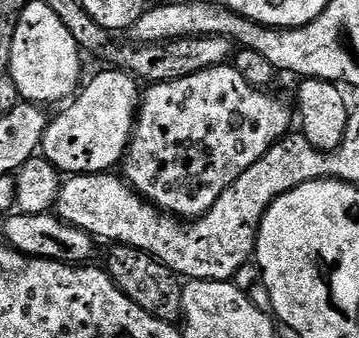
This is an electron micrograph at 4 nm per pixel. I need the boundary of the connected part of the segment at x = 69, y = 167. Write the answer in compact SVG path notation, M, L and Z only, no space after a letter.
M104 70L108 71L94 76L89 83L87 80L79 88L75 98L63 108L65 111L57 119L55 116L44 131L43 158L53 163L56 170L65 176L103 175L111 172L123 164L124 155L128 152L128 142L136 128L142 91L137 80L128 72Z

